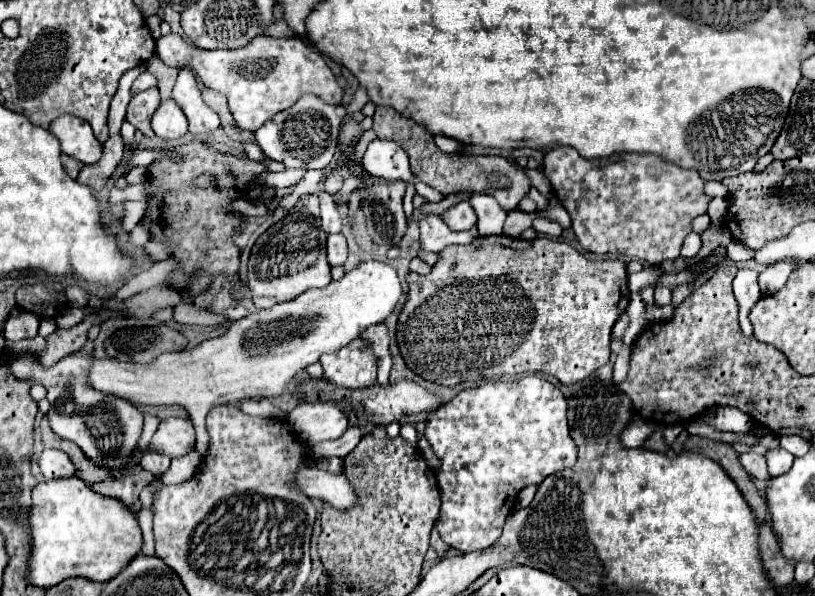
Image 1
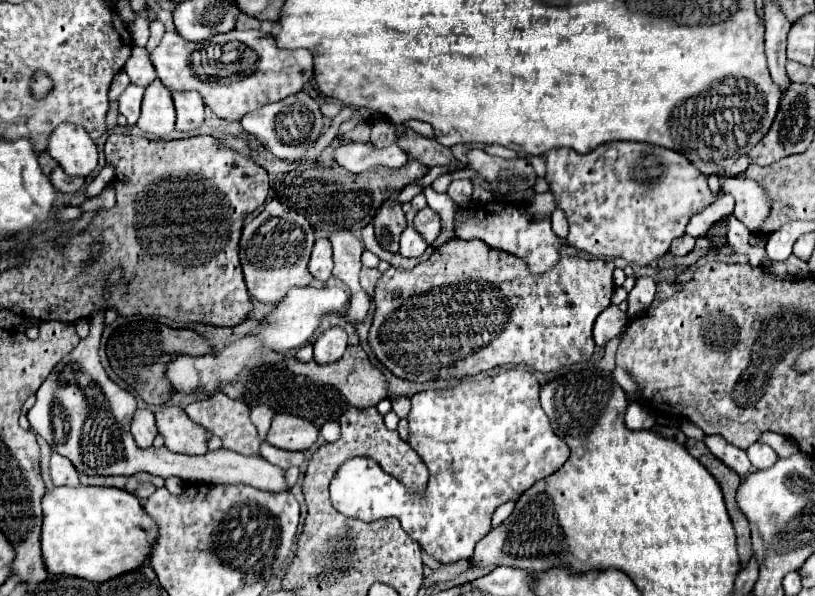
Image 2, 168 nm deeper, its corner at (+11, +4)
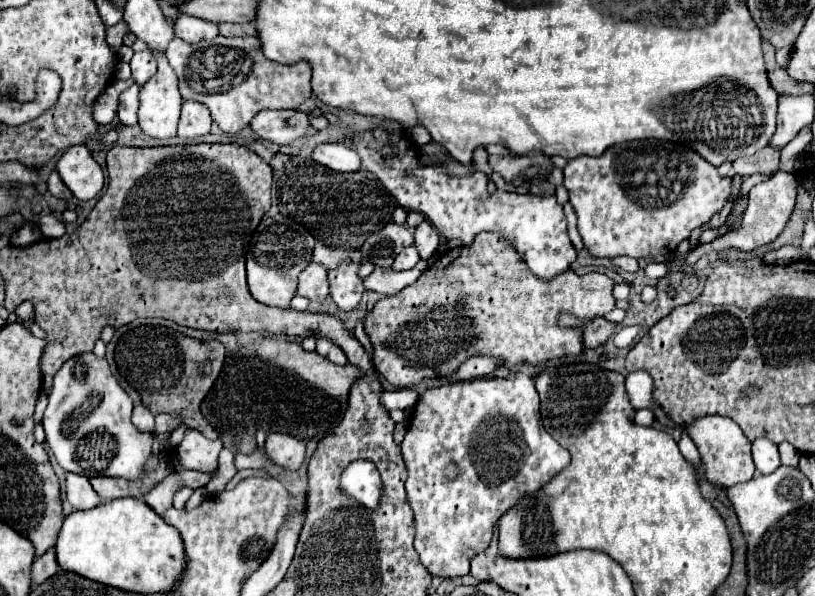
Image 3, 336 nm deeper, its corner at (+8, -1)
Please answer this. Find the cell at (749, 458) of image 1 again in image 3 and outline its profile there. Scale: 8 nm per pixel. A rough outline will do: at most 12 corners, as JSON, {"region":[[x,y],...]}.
{"region":[[727,417],[685,427],[707,481],[731,487],[753,477],[751,441]]}

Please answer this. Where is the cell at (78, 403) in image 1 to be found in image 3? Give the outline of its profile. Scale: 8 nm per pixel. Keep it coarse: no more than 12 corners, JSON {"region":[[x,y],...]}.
{"region":[[93,353],[55,375],[41,425],[65,471],[143,475],[153,435]]}

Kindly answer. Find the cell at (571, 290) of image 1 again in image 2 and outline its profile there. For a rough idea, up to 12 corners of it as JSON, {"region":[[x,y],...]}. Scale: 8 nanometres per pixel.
{"region":[[452,238],[374,292],[398,378],[590,360],[614,262]]}

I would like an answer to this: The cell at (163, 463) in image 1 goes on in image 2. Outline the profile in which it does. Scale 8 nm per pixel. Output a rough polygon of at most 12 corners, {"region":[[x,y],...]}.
{"region":[[136,410],[132,436],[138,448],[152,446],[158,430],[150,410]]}

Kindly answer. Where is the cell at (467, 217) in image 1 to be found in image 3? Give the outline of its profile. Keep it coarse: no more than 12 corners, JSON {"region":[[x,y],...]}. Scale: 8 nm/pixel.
{"region":[[429,221],[415,229],[415,247],[425,261],[439,247],[439,233]]}

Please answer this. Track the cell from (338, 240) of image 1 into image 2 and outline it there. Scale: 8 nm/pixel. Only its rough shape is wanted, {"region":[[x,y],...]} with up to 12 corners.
{"region":[[318,238],[308,270],[316,280],[332,276],[330,240]]}

